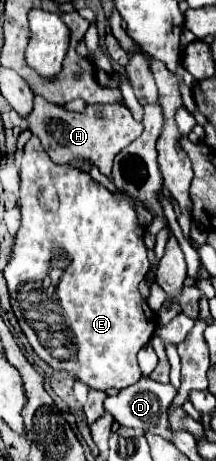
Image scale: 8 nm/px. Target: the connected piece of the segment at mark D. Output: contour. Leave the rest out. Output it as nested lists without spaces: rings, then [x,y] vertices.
[[[140,378],[136,384],[122,388],[118,394],[112,394],[104,400],[104,410],[120,424],[120,426],[128,426],[128,428],[136,428],[136,430],[144,430],[144,432],[152,432],[162,436],[164,440],[172,442],[172,434],[174,430],[168,424],[168,416],[166,416],[166,408],[168,404],[174,400],[176,396],[176,388],[172,384],[162,384],[162,382],[154,382],[150,378]]]

